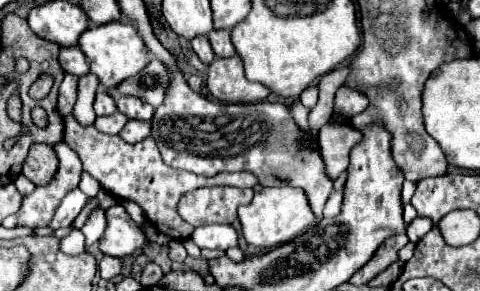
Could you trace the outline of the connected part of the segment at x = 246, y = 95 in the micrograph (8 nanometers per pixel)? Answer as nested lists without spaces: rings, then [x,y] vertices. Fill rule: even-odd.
[[[214,59],[206,79],[208,91],[222,103],[260,103],[270,95],[262,83],[252,83],[244,77],[242,59]]]

